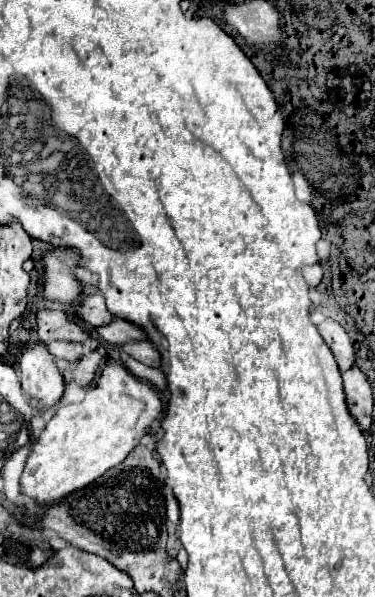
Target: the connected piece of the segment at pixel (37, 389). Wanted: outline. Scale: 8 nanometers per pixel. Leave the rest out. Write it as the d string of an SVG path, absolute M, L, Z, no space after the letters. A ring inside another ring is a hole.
M30 331L18 369L22 389L32 399L42 399L44 407L52 407L60 401L64 393L64 377L56 365L56 357L48 351L48 345L40 341L36 331Z

